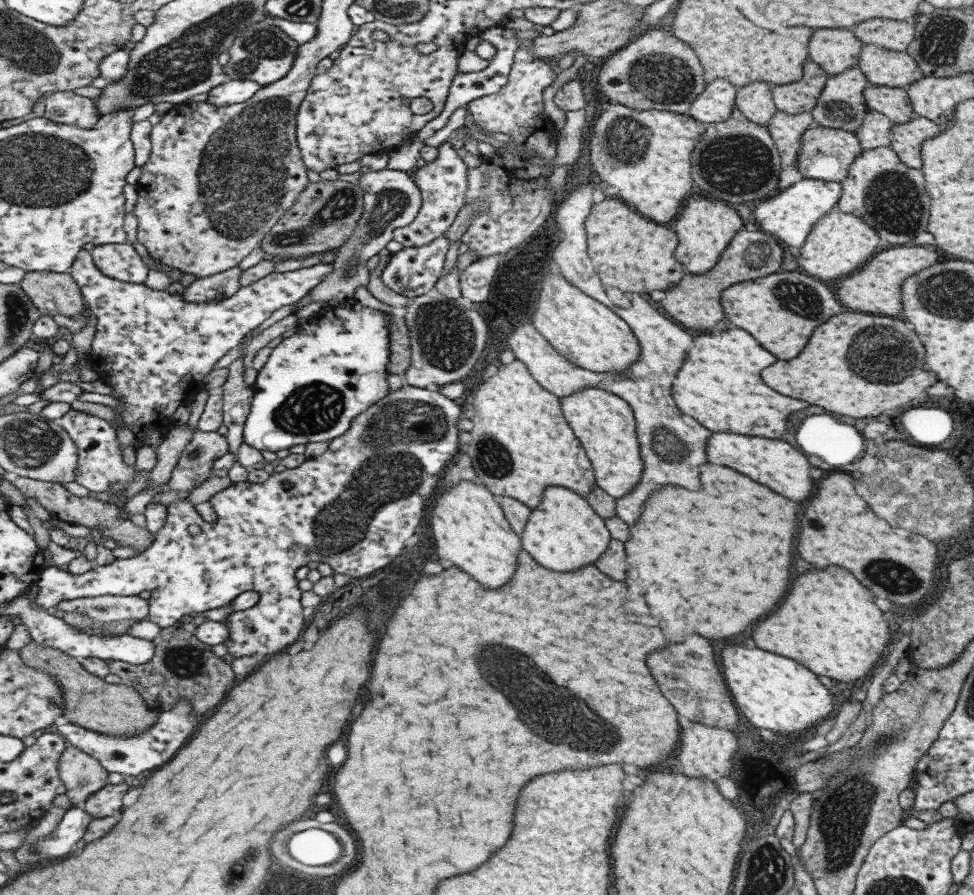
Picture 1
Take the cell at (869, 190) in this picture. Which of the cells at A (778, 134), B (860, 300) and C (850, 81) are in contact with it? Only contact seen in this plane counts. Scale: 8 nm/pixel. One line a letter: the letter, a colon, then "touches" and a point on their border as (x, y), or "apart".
A: apart
B: touches (898, 244)
C: apart

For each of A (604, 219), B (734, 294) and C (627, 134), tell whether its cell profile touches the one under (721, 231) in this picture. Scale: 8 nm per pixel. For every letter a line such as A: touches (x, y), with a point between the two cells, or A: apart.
A: touches (674, 249)
B: apart
C: touches (680, 207)

